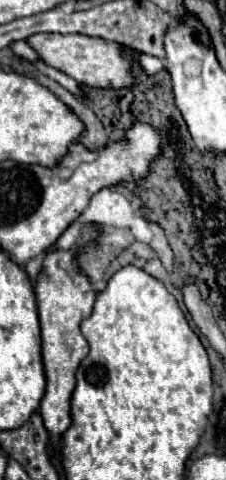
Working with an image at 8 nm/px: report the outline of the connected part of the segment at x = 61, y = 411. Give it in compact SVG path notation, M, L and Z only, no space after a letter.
M49 250L43 260L41 274L35 282L35 296L37 296L37 310L41 322L43 364L47 374L47 392L41 400L41 416L51 434L63 434L71 424L69 400L75 388L75 370L89 350L89 344L83 338L79 326L93 312L97 294L91 288L89 278L75 264L73 252Z

